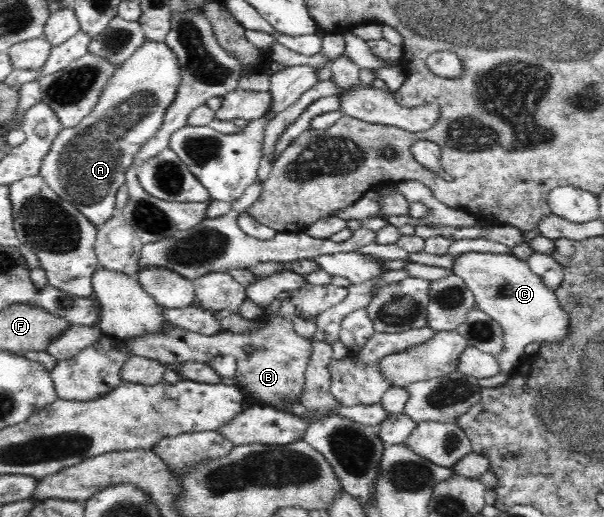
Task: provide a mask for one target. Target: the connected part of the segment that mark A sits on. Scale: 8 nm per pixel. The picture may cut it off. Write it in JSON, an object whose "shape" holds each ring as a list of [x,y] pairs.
{"shape":[[[144,40],[132,56],[118,66],[100,95],[94,110],[72,128],[63,128],[54,139],[50,152],[42,161],[39,175],[60,199],[78,208],[96,227],[102,227],[114,215],[117,193],[126,185],[124,175],[135,163],[141,148],[161,129],[166,111],[175,101],[182,80],[181,66],[176,54],[165,40]]]}

